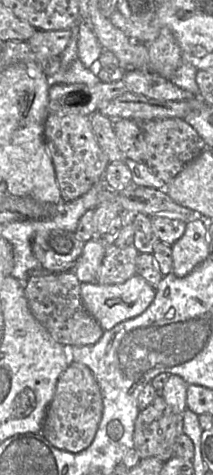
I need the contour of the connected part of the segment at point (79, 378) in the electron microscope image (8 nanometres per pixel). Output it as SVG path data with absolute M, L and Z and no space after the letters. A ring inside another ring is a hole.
M71 362L60 375L49 404L41 433L56 448L79 453L90 446L103 415L103 397L92 371L84 364Z

